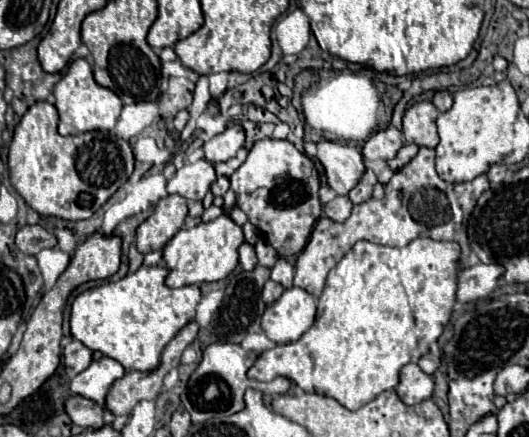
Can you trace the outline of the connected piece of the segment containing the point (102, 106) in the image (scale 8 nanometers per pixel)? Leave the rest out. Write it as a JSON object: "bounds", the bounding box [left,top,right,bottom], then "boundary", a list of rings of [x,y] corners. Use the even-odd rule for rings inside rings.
{"bounds":[54,58,122,136],"boundary":[[[78,58],[70,64],[64,78],[54,86],[54,96],[56,96],[56,108],[60,112],[58,132],[62,136],[80,134],[88,130],[114,130],[120,110],[122,110],[120,96],[112,92],[110,88],[96,84],[92,76],[92,68],[84,58]]]}

